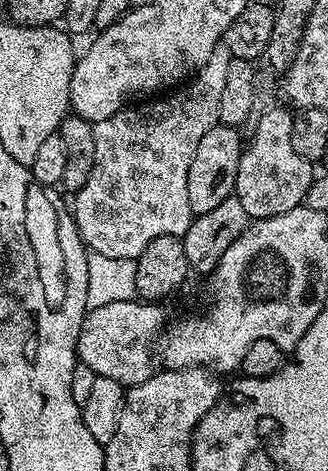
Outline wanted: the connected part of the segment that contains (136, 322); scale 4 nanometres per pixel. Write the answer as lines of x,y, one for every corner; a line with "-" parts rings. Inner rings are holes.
133,299
89,309
84,315
76,344
79,364
90,367
90,371
94,371
98,377
114,379
114,383
125,387
146,383
146,379
150,379
154,372
152,348
155,347
156,340
158,345
166,329
164,308
160,303

